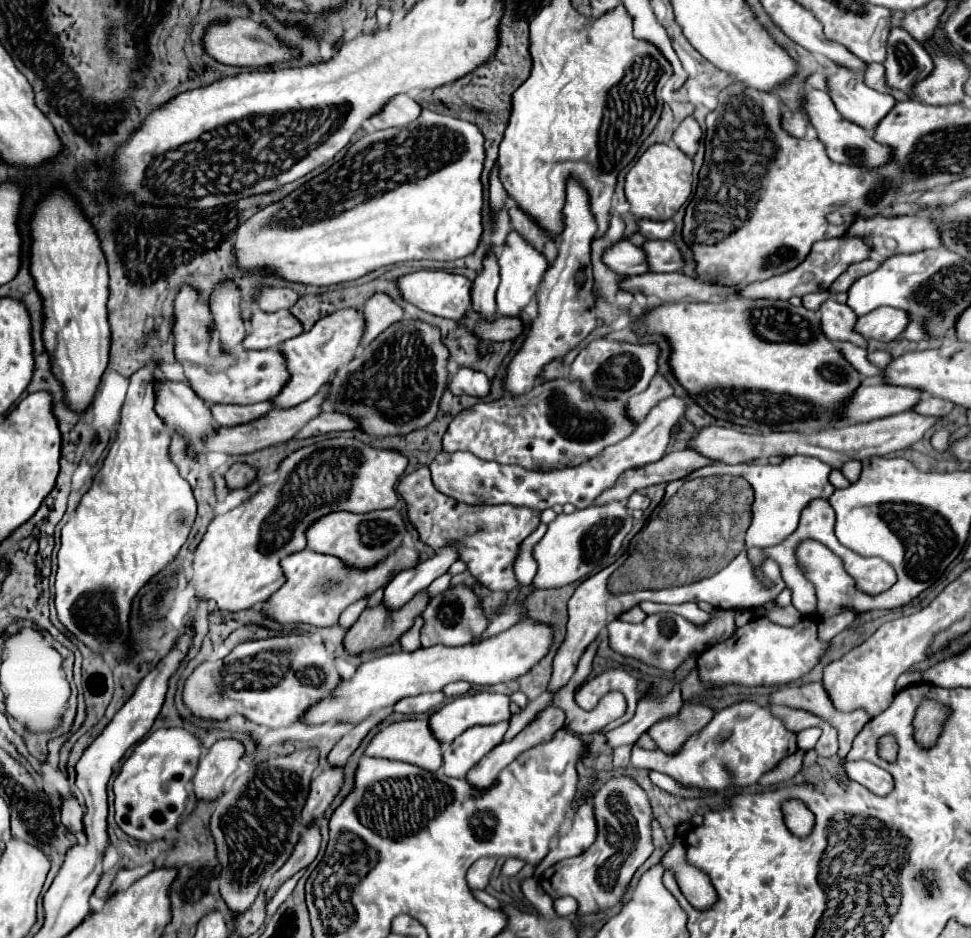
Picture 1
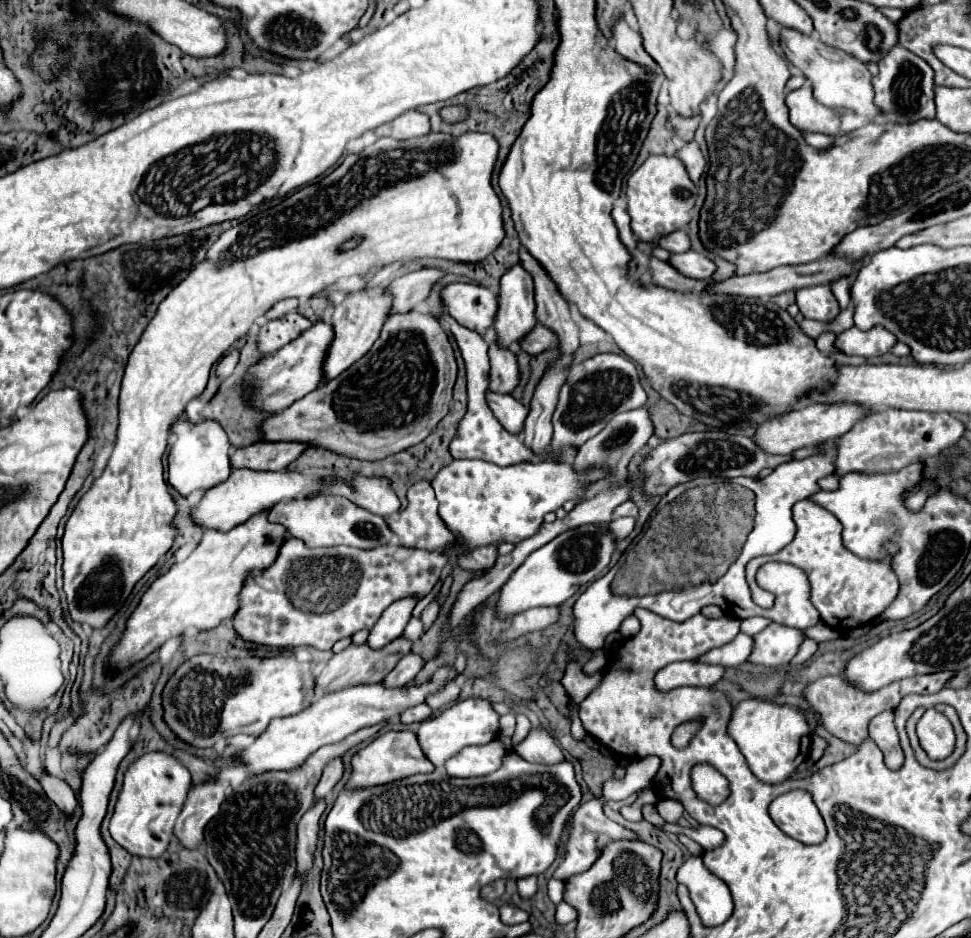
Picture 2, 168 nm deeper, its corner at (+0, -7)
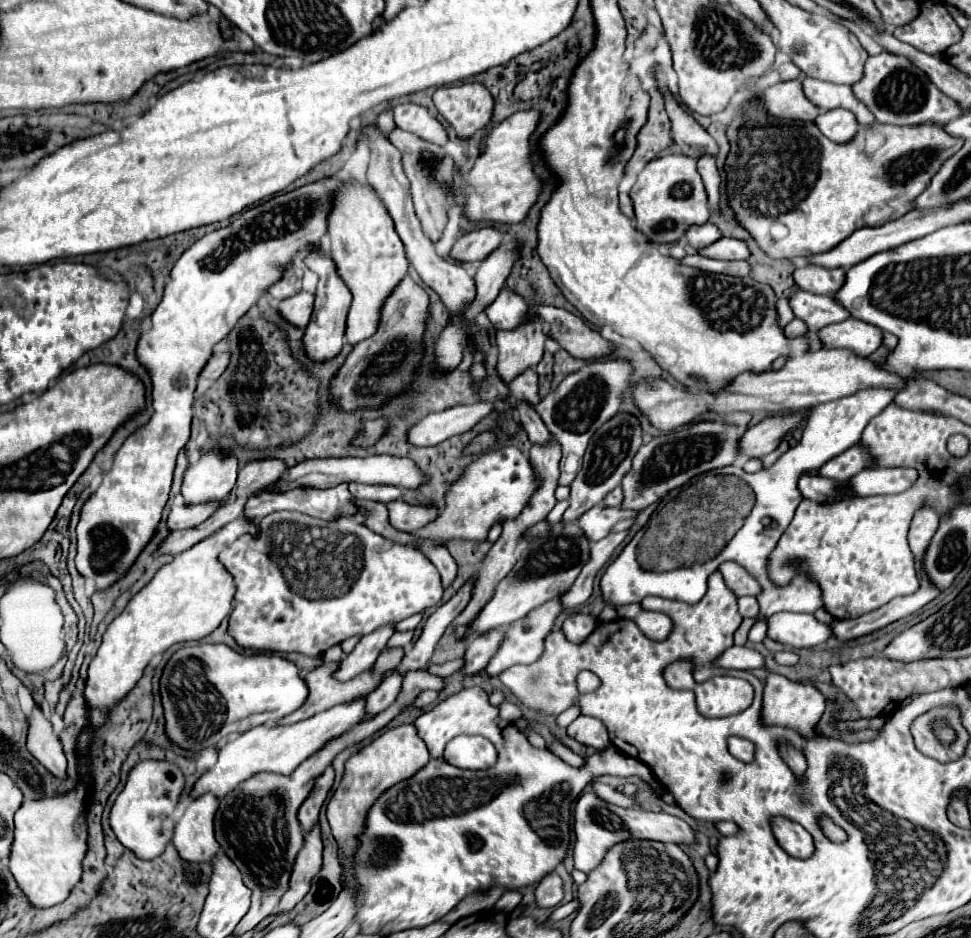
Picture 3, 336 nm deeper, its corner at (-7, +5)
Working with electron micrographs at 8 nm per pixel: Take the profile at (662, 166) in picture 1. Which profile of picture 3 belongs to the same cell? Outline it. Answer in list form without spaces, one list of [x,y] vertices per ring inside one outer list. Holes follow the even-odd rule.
[[[670,154],[650,160],[638,174],[636,184],[630,190],[630,198],[636,228],[654,244],[678,242],[690,226],[704,224],[710,218],[708,196],[696,170],[696,160],[684,154]]]

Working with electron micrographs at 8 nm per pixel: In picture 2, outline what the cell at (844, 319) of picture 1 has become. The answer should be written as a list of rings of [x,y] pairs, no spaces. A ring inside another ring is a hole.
[[[825,284],[797,290],[797,306],[805,318],[819,322],[833,322],[841,312],[835,296]]]

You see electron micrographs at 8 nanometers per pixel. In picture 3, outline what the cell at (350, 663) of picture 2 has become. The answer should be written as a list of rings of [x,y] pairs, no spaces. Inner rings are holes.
[[[386,648],[386,650],[378,656],[378,660],[376,660],[376,664],[372,666],[372,670],[356,676],[356,678],[350,680],[350,682],[338,682],[338,680],[332,676],[332,672],[338,668],[336,662],[326,664],[326,666],[320,666],[320,668],[308,672],[306,678],[304,678],[304,682],[306,682],[306,686],[308,686],[308,698],[306,698],[306,702],[302,704],[302,708],[298,708],[296,712],[292,712],[290,716],[284,716],[278,724],[296,724],[296,722],[300,722],[300,720],[306,720],[308,716],[314,716],[316,712],[324,712],[324,710],[332,708],[332,706],[336,706],[336,704],[344,704],[344,700],[354,700],[356,696],[364,696],[364,694],[372,692],[372,688],[376,688],[378,680],[384,676],[384,672],[390,672],[392,668],[396,668],[396,666],[400,664],[402,656],[404,656],[404,650],[402,650],[402,648],[396,648],[396,650],[388,650],[388,648]]]

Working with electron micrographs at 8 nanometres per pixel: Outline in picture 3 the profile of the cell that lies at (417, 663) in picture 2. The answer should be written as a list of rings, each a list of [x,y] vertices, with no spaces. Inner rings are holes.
[[[388,674],[384,678],[384,682],[378,684],[378,688],[368,694],[368,698],[366,698],[368,716],[364,716],[362,722],[368,722],[368,720],[376,718],[380,712],[390,708],[390,704],[396,702],[396,696],[400,694],[400,688],[402,688],[402,678],[398,674]]]

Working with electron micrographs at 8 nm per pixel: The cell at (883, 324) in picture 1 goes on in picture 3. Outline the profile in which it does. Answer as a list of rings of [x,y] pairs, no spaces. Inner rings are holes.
[[[858,318],[824,326],[818,338],[822,348],[852,348],[860,356],[870,356],[882,344],[882,332]]]

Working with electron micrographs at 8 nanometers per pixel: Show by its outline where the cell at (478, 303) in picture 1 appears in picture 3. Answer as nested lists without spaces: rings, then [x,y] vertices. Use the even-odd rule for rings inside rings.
[[[534,370],[522,372],[516,380],[510,382],[510,392],[516,402],[528,402],[530,406],[536,406],[540,402],[538,396],[538,374]]]

